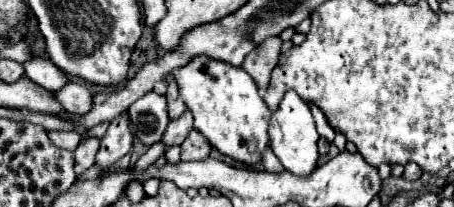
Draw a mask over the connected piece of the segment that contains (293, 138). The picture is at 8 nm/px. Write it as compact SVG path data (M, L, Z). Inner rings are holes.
M289 90L283 96L279 108L273 110L269 116L269 144L275 156L281 160L285 170L291 170L297 176L305 176L317 168L317 158L319 158L317 140L319 140L319 134L317 134L315 120L311 116L309 106L299 98L297 92Z

